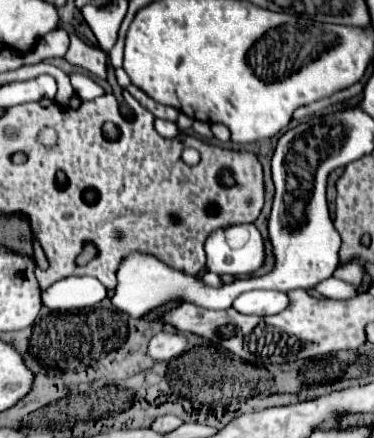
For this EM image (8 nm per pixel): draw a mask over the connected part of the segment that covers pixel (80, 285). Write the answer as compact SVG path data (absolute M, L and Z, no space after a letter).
M68 276L42 292L42 304L56 312L83 311L107 297L107 289L94 277Z

